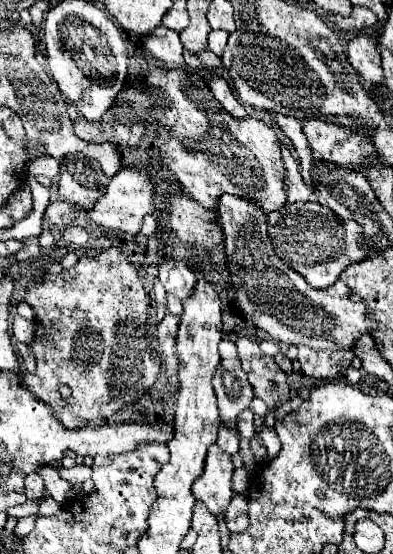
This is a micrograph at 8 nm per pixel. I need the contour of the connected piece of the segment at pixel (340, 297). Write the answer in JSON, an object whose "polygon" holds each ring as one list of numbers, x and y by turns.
{"polygon":[[221,195,219,215,237,305,247,317,251,317,255,327,267,331,273,339,293,345,307,345,315,351,347,351,355,345,361,333,377,329,371,311,367,311,363,301,351,299,347,285,337,281,327,289,313,289,301,275,291,271,275,255,269,247,267,215,255,201,235,195]]}

